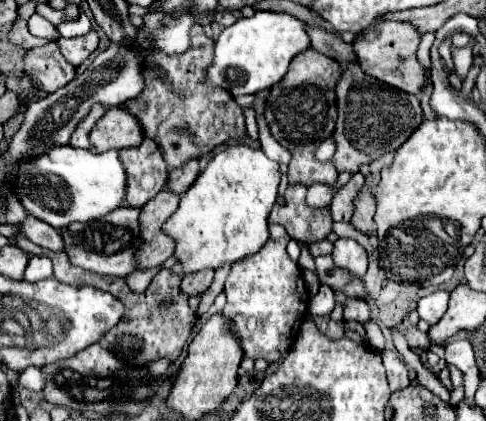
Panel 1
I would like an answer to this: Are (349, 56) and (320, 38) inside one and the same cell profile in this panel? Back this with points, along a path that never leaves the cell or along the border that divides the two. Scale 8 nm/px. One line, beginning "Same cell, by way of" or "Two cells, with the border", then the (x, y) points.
Same cell, by way of (336, 43)

